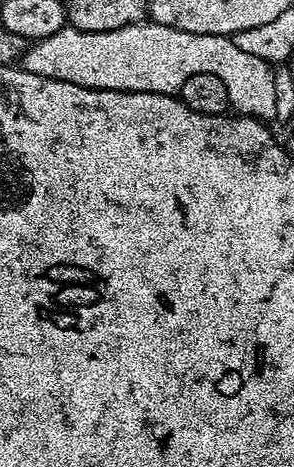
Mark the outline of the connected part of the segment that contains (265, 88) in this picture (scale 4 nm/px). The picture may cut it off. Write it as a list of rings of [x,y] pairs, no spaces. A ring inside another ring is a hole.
[[[151,21],[132,23],[128,27],[113,31],[79,31],[77,27],[65,25],[61,31],[50,37],[35,40],[18,63],[30,73],[38,73],[42,77],[50,77],[74,85],[93,87],[105,93],[149,91],[159,95],[176,95],[186,81],[186,77],[194,77],[194,73],[214,73],[214,77],[218,77],[222,80],[222,85],[226,85],[228,101],[233,112],[261,121],[275,120],[278,113],[274,89],[276,71],[273,64],[262,61],[262,57],[253,57],[251,53],[238,49],[238,45],[234,45],[232,38],[226,35],[186,33]]]

